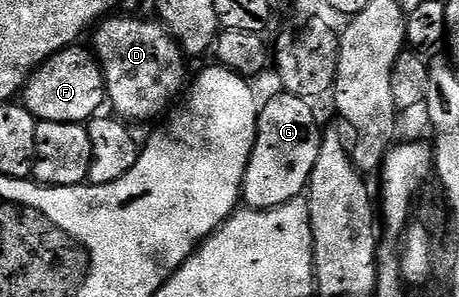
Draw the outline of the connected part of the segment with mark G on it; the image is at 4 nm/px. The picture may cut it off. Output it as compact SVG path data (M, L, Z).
M281 92L278 98L273 98L266 106L264 103L260 107L257 115L257 139L241 185L241 196L246 207L254 210L270 210L306 193L311 168L315 168L315 160L319 160L322 135L322 131L317 130L317 118L309 106L312 105L306 99L298 98L296 94Z

